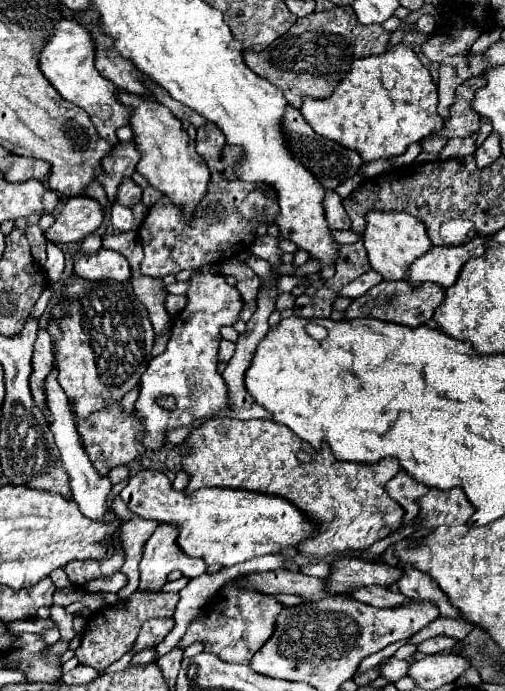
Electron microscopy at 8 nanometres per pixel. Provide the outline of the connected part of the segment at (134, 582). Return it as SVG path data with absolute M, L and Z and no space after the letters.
M119 497L113 499L111 507L123 519L121 539L123 539L123 551L125 551L125 563L123 563L121 571L129 577L129 585L123 591L119 591L117 595L121 599L127 599L139 587L139 561L143 555L143 545L153 535L157 525L153 525L153 521L145 521L145 519L137 517L135 513L131 513Z

